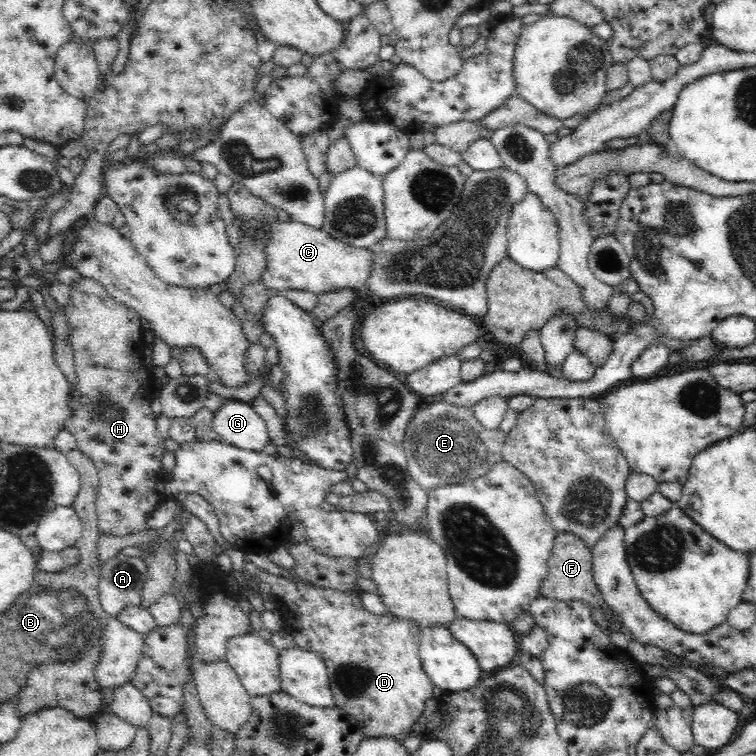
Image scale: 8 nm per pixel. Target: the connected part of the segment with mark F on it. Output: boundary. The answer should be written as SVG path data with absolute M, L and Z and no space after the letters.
M557 532L548 559L548 573L539 588L539 596L561 601L583 600L594 607L602 607L602 596L598 592L592 573L592 555L589 548L573 533Z

